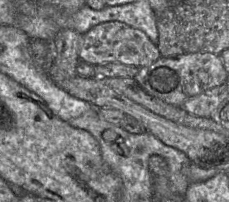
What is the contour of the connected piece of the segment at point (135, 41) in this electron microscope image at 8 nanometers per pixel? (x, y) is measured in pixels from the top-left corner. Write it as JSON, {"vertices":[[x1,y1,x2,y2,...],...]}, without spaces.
{"vertices":[[103,22,81,35,79,59,92,66,115,62,141,68,151,65,160,57,158,47,146,33,123,22]]}

